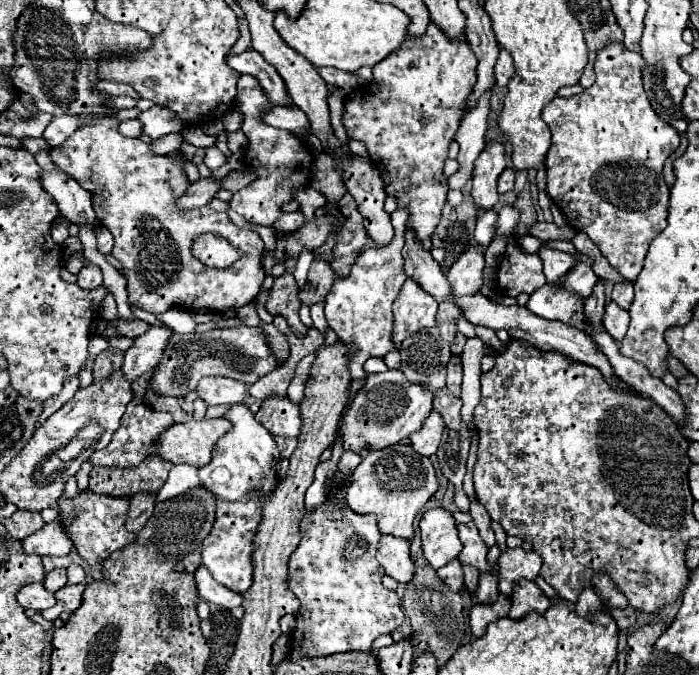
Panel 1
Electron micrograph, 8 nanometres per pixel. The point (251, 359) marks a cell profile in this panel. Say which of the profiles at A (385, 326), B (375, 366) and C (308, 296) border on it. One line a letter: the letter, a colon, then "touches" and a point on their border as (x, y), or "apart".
A: apart
B: apart
C: apart

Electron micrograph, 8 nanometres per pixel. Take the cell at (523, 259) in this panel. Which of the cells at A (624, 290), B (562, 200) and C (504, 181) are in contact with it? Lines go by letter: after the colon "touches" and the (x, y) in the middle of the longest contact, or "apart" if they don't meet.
A: apart
B: apart
C: apart

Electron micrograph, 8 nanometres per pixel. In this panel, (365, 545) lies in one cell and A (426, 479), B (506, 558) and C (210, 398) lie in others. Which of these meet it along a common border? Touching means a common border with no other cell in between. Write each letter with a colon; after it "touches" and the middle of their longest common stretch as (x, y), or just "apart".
A: touches (365, 514)
B: apart
C: apart

